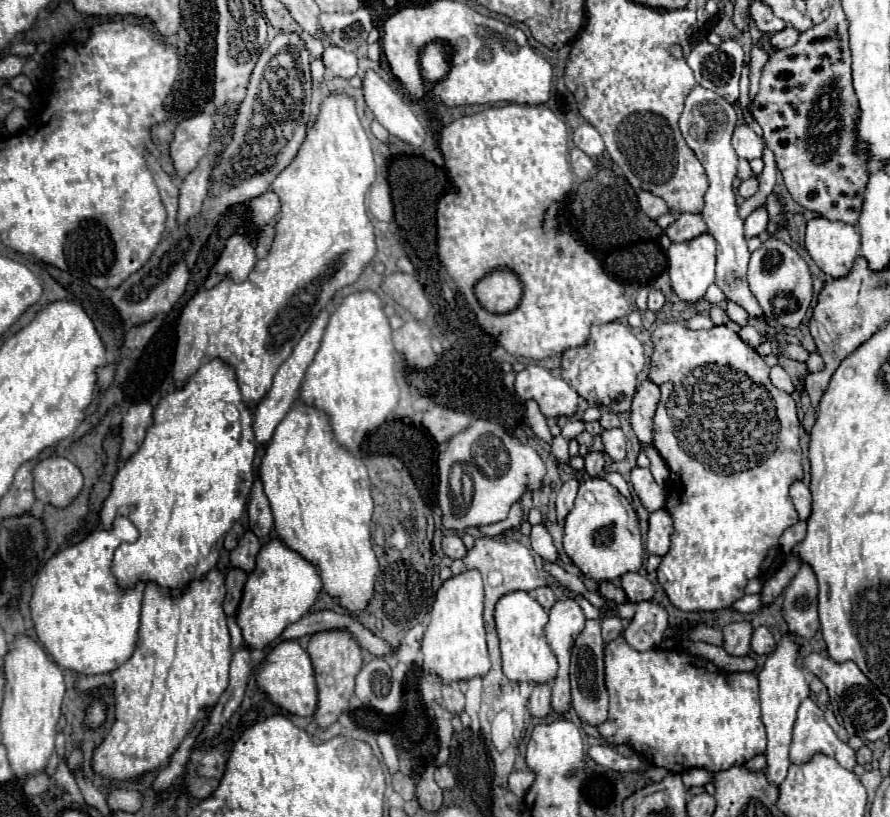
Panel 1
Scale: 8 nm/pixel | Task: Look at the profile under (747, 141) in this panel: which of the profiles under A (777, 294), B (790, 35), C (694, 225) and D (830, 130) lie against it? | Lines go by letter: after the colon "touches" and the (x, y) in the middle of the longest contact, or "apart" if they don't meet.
A: apart
B: apart
C: apart
D: touches (763, 140)

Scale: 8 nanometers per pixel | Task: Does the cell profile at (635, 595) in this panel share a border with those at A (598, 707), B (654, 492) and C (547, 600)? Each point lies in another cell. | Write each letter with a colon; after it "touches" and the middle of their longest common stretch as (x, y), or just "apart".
A: apart
B: apart
C: apart

